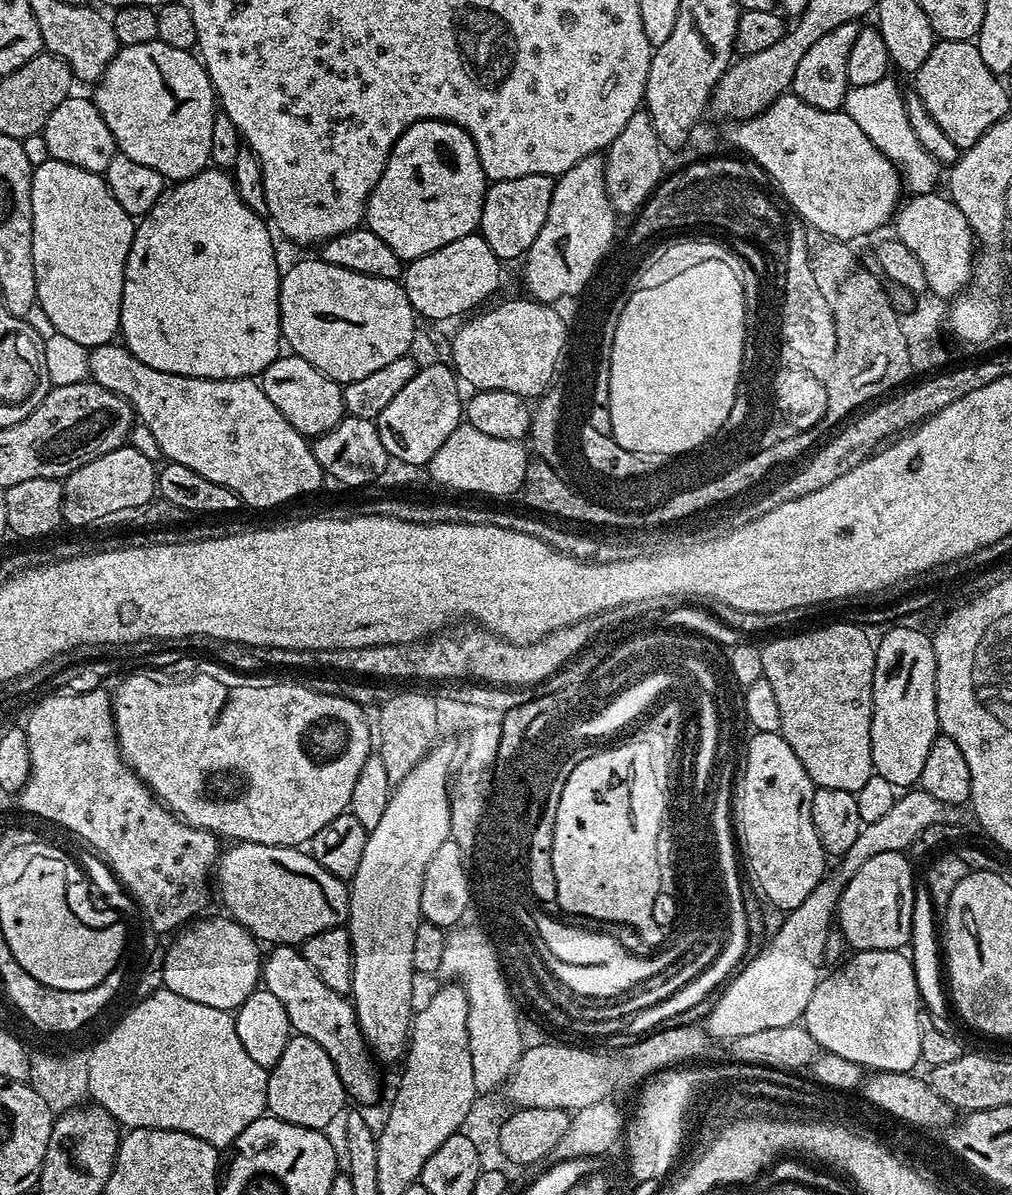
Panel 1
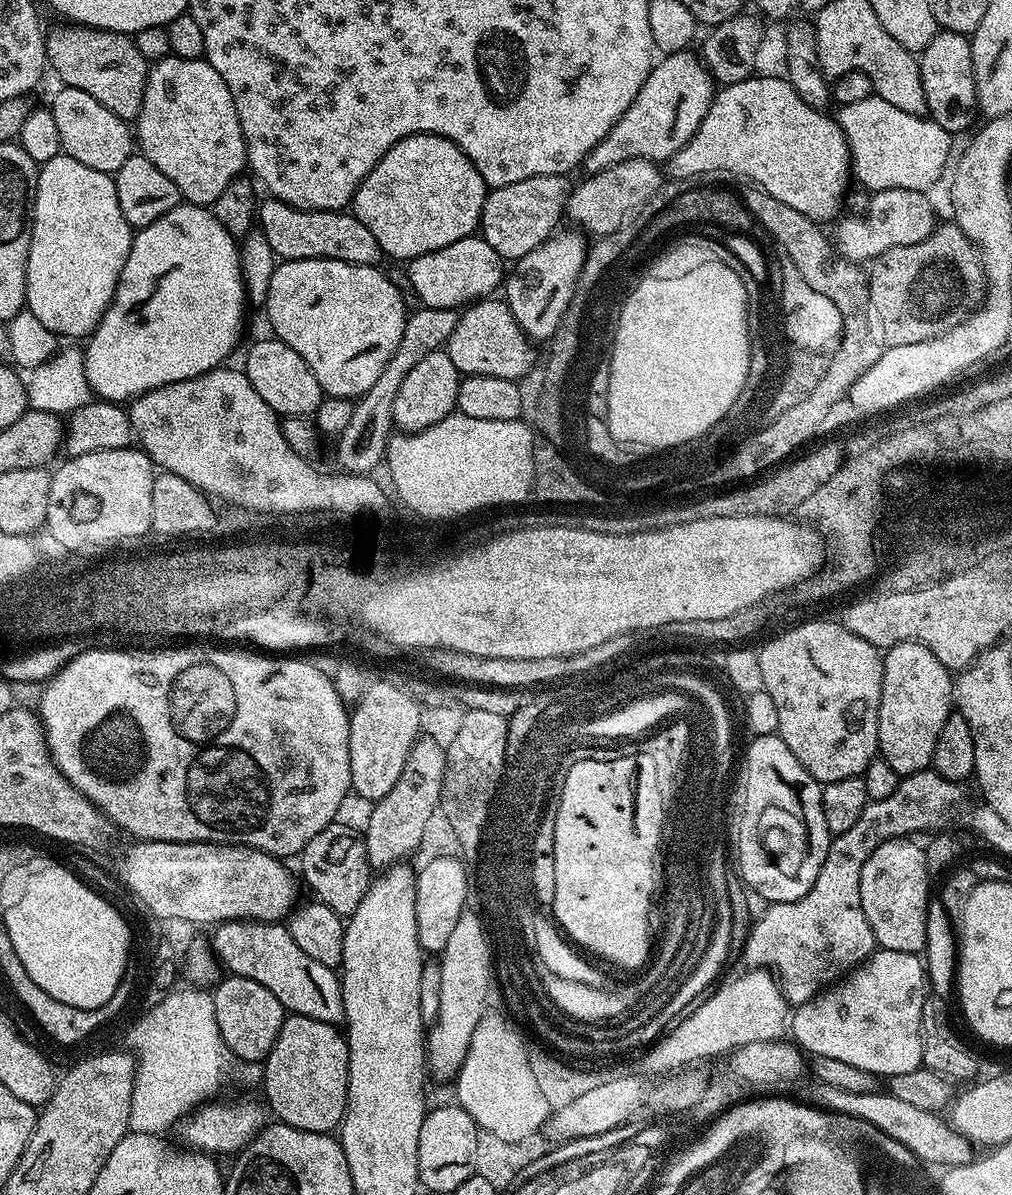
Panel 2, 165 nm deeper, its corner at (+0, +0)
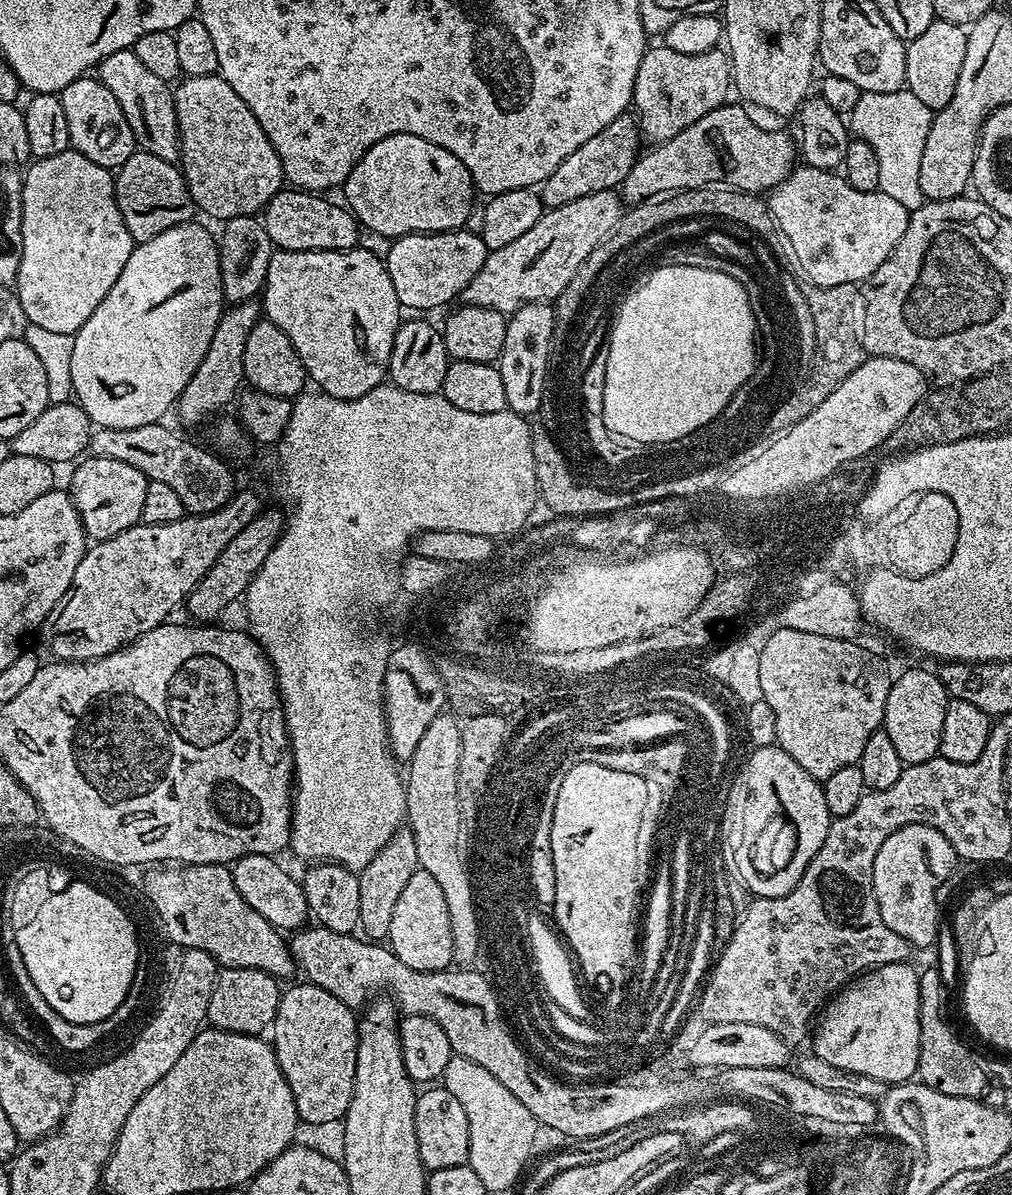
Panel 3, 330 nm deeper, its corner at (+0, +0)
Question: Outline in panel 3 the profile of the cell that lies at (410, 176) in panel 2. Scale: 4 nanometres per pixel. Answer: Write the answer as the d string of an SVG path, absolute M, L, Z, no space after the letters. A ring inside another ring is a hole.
M394 134L390 138L382 138L382 142L374 142L374 146L362 154L354 170L350 170L342 185L343 192L346 207L357 221L367 231L369 228L387 238L409 236L415 232L454 232L463 229L474 205L470 170L466 170L466 166L462 166L450 150L442 150L442 146L434 146L434 142L426 142L426 138L418 138L414 134Z

